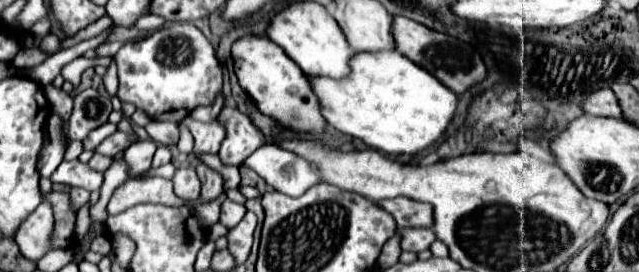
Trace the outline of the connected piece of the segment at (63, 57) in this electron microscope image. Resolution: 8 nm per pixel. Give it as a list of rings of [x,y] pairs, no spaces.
[[[108,26],[102,34],[90,38],[90,40],[84,40],[84,42],[80,42],[80,44],[68,48],[68,50],[60,50],[60,52],[56,52],[56,54],[48,56],[42,64],[28,68],[28,76],[34,78],[36,84],[40,84],[40,86],[50,84],[50,82],[60,74],[60,70],[62,70],[68,62],[72,62],[74,58],[82,56],[82,54],[88,52],[88,50],[96,50],[102,42],[106,42],[106,38],[110,36],[112,30],[114,30],[114,26]]]

